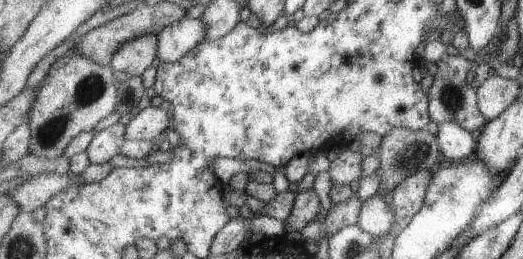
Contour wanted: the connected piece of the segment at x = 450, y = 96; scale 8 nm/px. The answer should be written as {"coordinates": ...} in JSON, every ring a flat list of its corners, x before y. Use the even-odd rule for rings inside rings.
{"coordinates":[[446,54,440,62,436,63,435,81,428,91,429,111,431,120,438,125,444,124,444,122,457,122,468,132,478,134,487,122,486,118,482,116,482,112,480,112,479,103,476,101,476,83,468,84,468,72,472,68,472,62,470,61,462,58,461,55]]}

